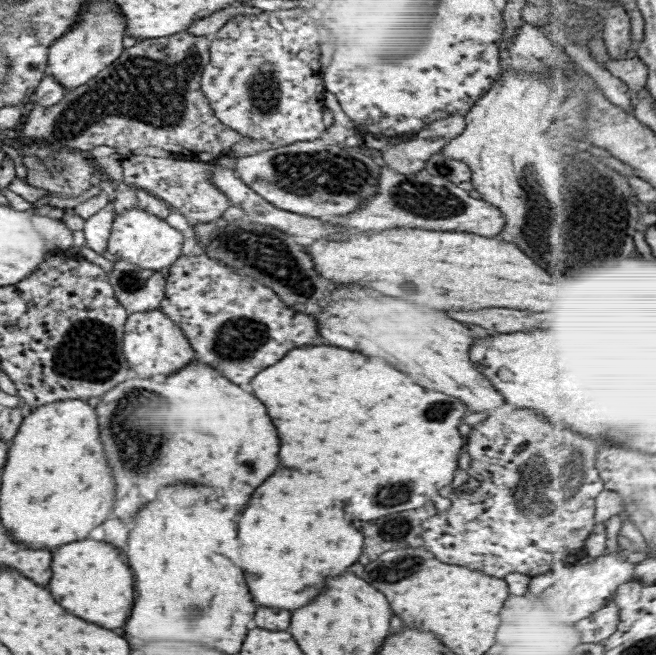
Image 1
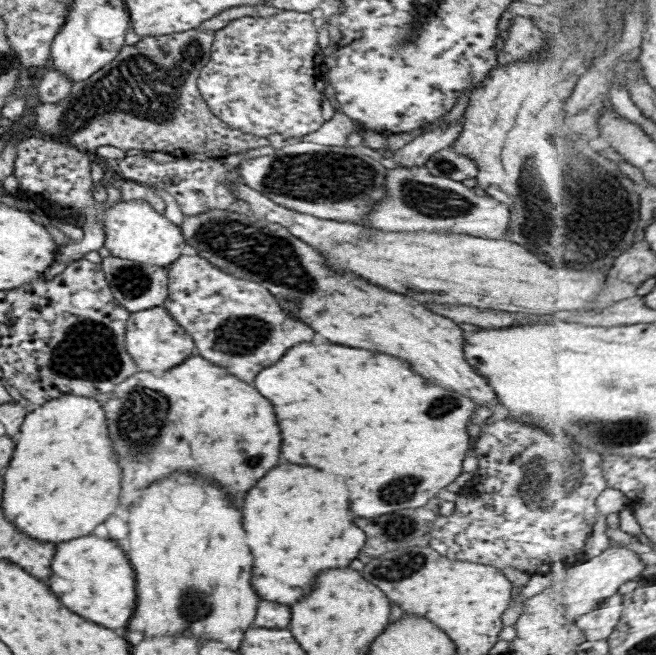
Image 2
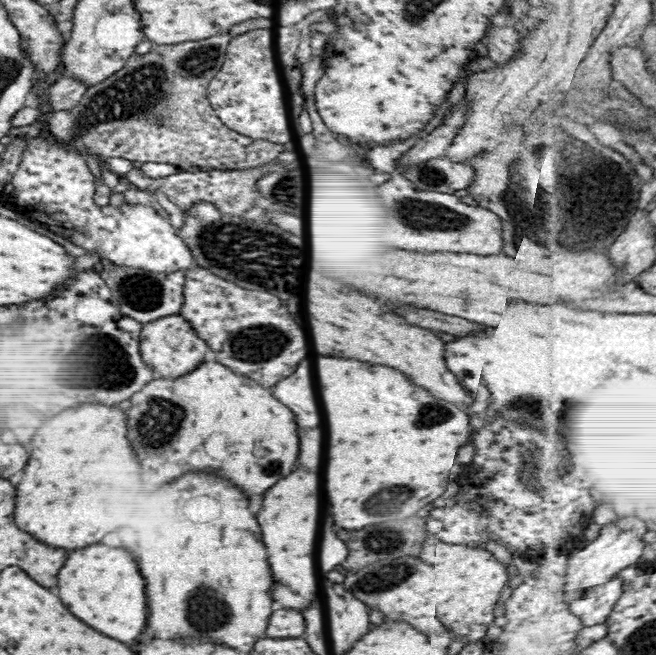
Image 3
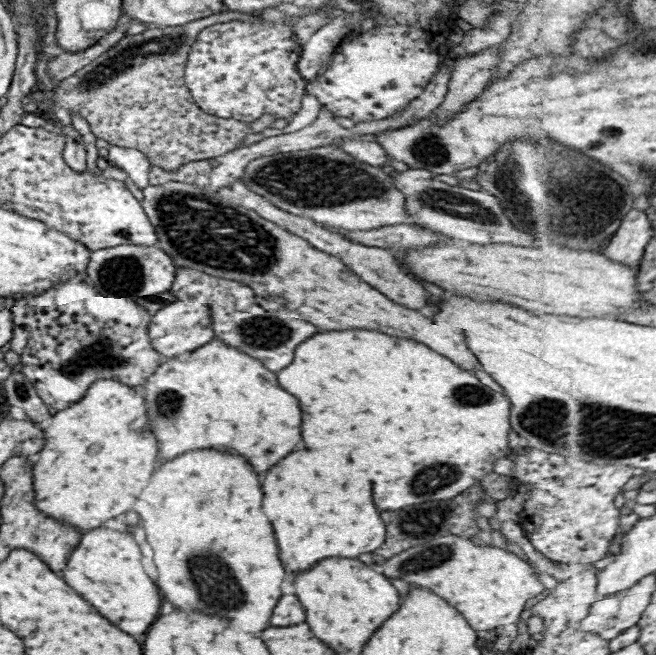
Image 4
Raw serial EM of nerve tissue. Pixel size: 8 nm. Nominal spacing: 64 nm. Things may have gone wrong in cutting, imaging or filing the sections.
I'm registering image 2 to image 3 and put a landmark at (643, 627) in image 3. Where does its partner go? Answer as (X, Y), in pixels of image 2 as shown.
(648, 639)

